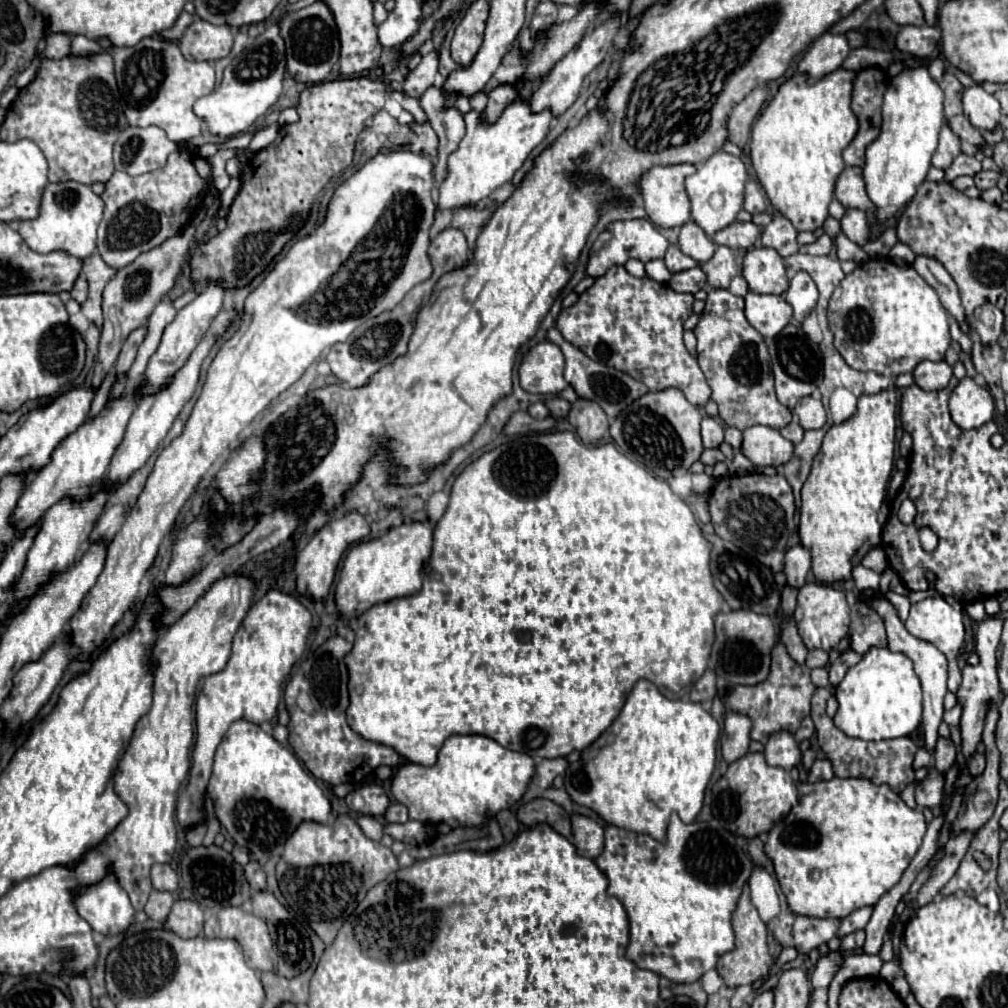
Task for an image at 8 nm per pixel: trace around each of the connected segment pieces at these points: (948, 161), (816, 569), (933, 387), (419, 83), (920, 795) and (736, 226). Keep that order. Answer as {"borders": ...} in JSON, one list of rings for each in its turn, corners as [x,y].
{"borders":[[[[948,125],[942,127],[940,133],[940,143],[932,155],[932,165],[938,169],[948,169],[954,161],[954,157],[958,157],[960,151],[960,139],[956,133],[952,133],[952,129]]],[[[880,391],[876,395],[862,395],[858,399],[858,411],[842,425],[832,425],[822,441],[818,455],[814,457],[812,471],[802,487],[800,505],[800,543],[812,555],[812,573],[820,583],[846,581],[852,577],[852,563],[860,563],[862,557],[880,545],[882,525],[878,523],[878,511],[886,497],[886,485],[892,471],[896,445],[896,393]]],[[[922,361],[916,369],[914,369],[914,383],[920,389],[926,391],[938,391],[944,389],[952,377],[952,367],[946,361]]],[[[430,51],[422,57],[420,65],[408,73],[406,81],[404,81],[404,93],[410,97],[420,97],[428,87],[434,85],[438,77],[438,51]]],[[[930,771],[926,779],[916,783],[916,803],[918,807],[936,809],[944,797],[944,775],[938,771]]],[[[734,221],[732,225],[720,229],[716,235],[714,235],[714,243],[716,245],[726,245],[726,247],[752,247],[752,243],[758,239],[760,231],[754,223],[740,223],[740,221]]]]}

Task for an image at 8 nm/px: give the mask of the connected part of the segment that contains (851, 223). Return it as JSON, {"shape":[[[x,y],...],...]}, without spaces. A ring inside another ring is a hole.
{"shape":[[[846,209],[846,215],[842,217],[842,233],[854,241],[856,245],[864,245],[870,241],[870,219],[860,209]]]}

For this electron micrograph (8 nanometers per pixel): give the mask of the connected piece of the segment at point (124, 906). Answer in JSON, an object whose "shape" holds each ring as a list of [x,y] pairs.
{"shape":[[[108,875],[94,887],[88,887],[76,899],[76,909],[88,925],[102,935],[120,935],[134,923],[134,907],[118,881]]]}

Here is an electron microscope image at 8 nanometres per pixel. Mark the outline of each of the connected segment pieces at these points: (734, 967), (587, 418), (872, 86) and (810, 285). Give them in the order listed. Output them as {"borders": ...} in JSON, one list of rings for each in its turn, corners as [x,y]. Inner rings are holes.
{"borders":[[[[748,885],[744,887],[744,891],[740,895],[740,901],[736,905],[736,911],[732,915],[732,927],[734,927],[734,933],[736,933],[736,947],[730,953],[726,953],[718,959],[718,965],[716,965],[718,975],[724,979],[724,983],[728,987],[748,985],[748,983],[754,983],[754,981],[766,977],[768,971],[774,965],[774,957],[768,951],[768,927],[760,919],[756,907],[750,903]]],[[[578,399],[572,405],[568,421],[576,427],[576,433],[584,443],[596,443],[608,431],[608,417],[594,401]]],[[[862,69],[856,73],[852,87],[852,111],[858,117],[858,133],[844,149],[846,167],[862,167],[866,147],[878,137],[882,125],[882,95],[886,91],[886,75],[882,69]]],[[[800,271],[790,281],[790,289],[786,291],[784,297],[794,309],[794,319],[798,323],[802,323],[814,311],[814,307],[818,303],[818,289],[816,289],[812,277],[808,273]]]]}

